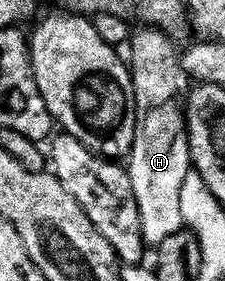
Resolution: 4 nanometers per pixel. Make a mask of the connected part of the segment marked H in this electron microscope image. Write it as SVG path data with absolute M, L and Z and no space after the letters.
M140 27L131 34L132 57L132 90L136 96L136 126L134 127L134 143L126 158L126 168L130 175L130 187L134 187L134 203L138 203L138 219L142 219L142 239L145 246L155 247L170 235L181 232L185 228L182 219L182 182L192 169L190 159L190 143L186 131L184 106L190 88L190 78L184 71L181 58L176 57L173 38L163 33L159 27Z

